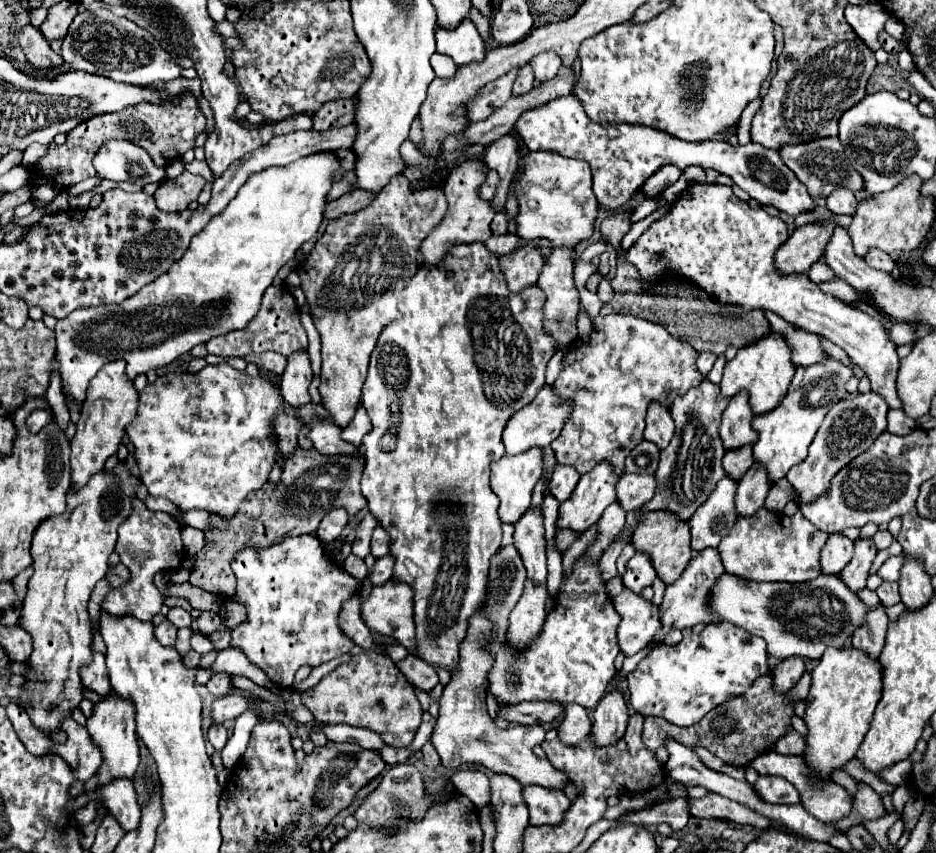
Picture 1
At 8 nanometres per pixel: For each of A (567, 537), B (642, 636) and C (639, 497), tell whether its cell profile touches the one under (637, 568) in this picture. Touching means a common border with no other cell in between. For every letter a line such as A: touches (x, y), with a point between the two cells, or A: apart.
A: apart
B: touches (631, 590)
C: apart

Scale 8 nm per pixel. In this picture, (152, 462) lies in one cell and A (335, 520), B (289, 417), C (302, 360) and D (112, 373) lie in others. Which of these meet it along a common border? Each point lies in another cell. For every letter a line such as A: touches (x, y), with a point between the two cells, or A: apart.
A: apart
B: touches (275, 429)
C: touches (283, 396)
D: touches (136, 412)

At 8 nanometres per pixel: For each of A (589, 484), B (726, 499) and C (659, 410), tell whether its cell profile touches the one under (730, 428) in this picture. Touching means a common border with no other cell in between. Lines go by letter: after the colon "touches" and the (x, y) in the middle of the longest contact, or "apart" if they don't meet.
A: apart
B: apart
C: apart

